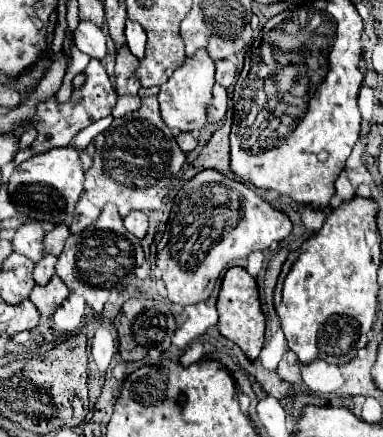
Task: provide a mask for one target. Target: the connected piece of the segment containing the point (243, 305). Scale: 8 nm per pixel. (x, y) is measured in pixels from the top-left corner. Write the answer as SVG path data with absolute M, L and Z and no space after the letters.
M234 266L226 272L222 286L220 286L220 294L218 294L218 330L222 336L226 336L228 340L232 340L234 344L238 344L242 348L242 352L254 360L258 358L262 344L264 344L264 330L266 330L266 316L262 314L260 308L260 296L258 296L258 286L254 276L250 276L246 272L246 268Z

